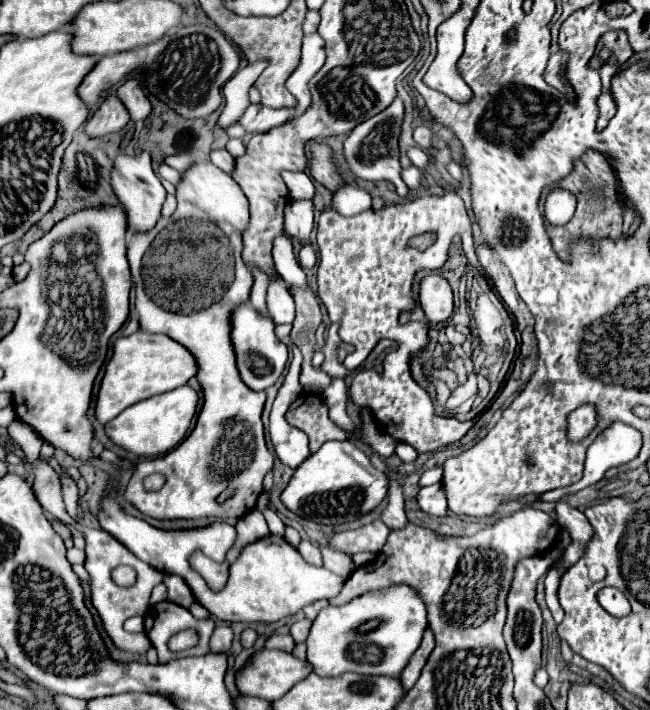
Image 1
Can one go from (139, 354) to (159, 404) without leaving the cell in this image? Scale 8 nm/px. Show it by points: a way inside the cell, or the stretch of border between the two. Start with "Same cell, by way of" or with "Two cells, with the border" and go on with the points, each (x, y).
Two cells, with the border (104, 425), (118, 417), (130, 405), (138, 403), (138, 401), (150, 399), (154, 395), (167, 393), (187, 384)

